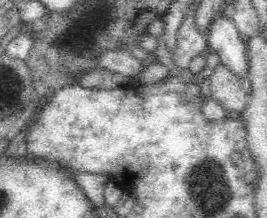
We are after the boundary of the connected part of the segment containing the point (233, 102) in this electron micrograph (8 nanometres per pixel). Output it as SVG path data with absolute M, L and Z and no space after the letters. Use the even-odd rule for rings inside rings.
M219 64L210 77L211 99L224 107L227 112L241 113L250 103L250 96L244 92L240 80L225 66Z

